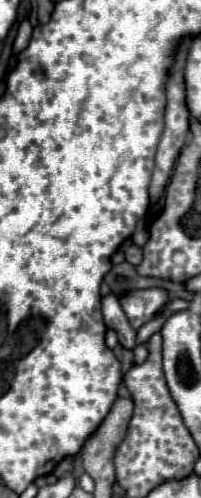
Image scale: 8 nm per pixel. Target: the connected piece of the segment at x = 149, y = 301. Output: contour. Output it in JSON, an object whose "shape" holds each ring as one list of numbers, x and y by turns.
{"shape":[[131,289,119,295,119,303,133,329,139,329,147,321,151,321,157,309,161,309,167,301,169,293,165,289]]}

